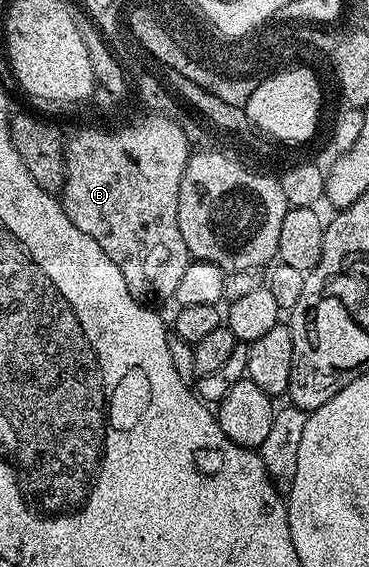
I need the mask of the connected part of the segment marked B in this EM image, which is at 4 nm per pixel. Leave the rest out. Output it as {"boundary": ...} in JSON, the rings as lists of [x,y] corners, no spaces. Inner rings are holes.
{"boundary":[[[149,120],[143,127],[126,132],[100,127],[95,133],[86,132],[77,139],[67,139],[64,151],[66,181],[62,183],[60,203],[68,218],[72,218],[72,223],[84,230],[84,234],[94,239],[100,250],[104,250],[104,254],[116,262],[133,296],[159,296],[169,301],[184,270],[192,263],[184,236],[180,234],[180,222],[174,208],[178,176],[185,159],[181,132],[173,124],[167,124],[166,120]]]}

